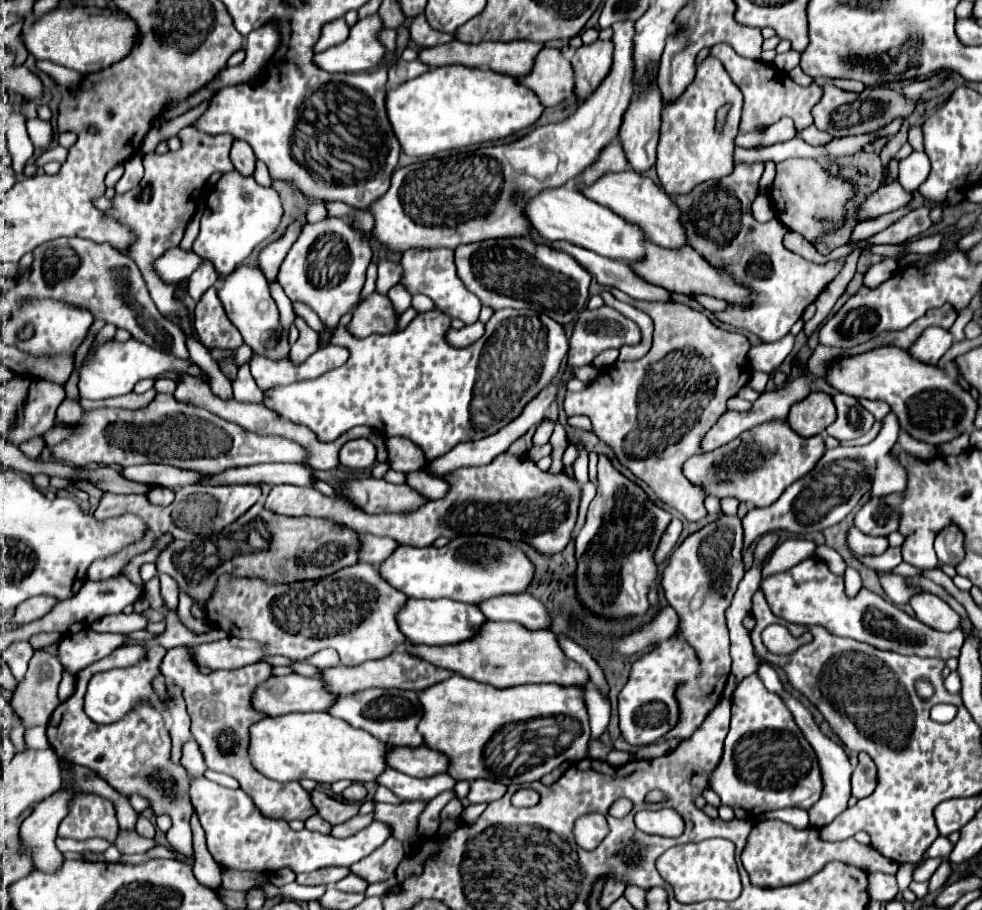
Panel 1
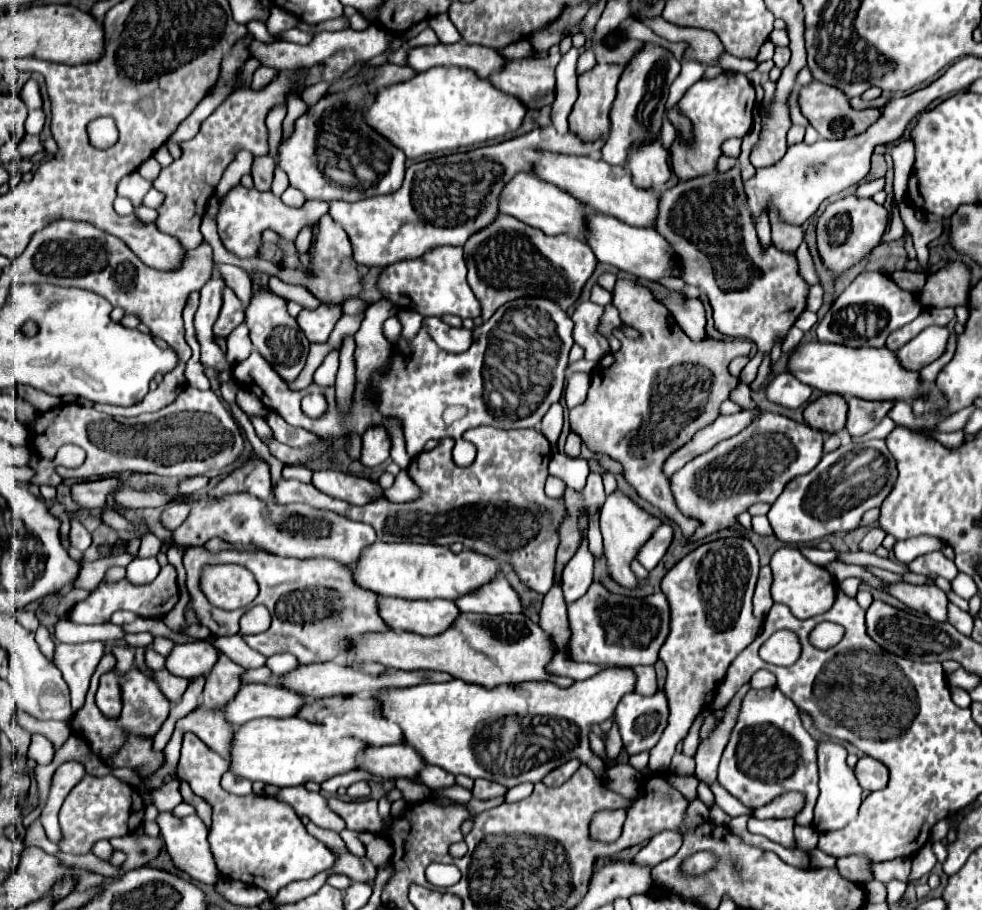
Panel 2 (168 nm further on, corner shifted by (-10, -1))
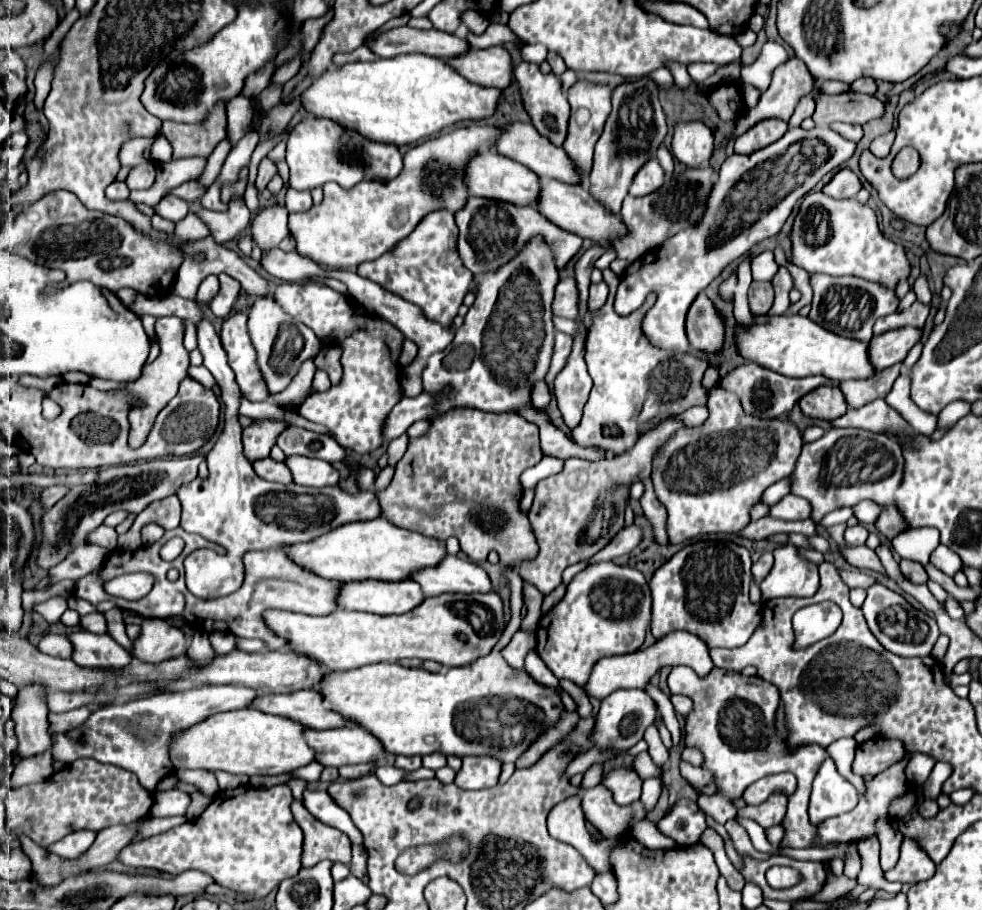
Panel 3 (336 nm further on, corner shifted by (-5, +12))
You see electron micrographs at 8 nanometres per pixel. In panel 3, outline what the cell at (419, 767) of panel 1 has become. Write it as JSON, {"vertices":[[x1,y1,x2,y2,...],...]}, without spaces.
{"vertices":[[345,726,345,728,335,728,335,730,307,730,305,738,309,742,309,746,317,752,317,762,321,762,323,766,347,766,347,764,365,764,365,762,373,762,377,764,383,756,385,750,379,746,377,738,373,738,373,734,369,734,369,730,361,730,359,726]]}

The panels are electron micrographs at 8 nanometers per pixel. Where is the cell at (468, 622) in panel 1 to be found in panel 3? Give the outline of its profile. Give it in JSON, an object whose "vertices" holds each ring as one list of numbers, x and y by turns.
{"vertices":[[365,580,365,582,347,582,339,594,339,606,345,610,359,610,371,614,405,614,417,608,425,596,421,588,411,580,403,582,381,582,381,580]]}

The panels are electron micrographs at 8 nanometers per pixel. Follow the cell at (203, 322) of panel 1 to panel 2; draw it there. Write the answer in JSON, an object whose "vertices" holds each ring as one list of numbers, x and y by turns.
{"vertices":[[230,287,224,289,224,305,218,315,218,321,214,323,214,335,216,337,228,337,234,327,238,327,244,321,244,307,240,299,234,295]]}

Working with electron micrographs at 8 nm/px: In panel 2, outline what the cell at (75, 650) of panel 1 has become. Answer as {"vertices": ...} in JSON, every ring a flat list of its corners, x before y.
{"vertices":[[80,643,80,645,56,645,54,665,62,671,64,681,70,687,72,713,76,713,84,705,84,697,88,691,90,677,104,655,104,643]]}

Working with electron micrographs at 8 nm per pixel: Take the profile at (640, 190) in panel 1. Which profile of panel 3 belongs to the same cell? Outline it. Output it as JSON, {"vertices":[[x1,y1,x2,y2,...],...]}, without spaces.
{"vertices":[[515,122,505,126,503,136,497,140,495,146,503,156,521,162,523,166,531,168,535,174,541,174,543,180,559,180,565,184,583,184,583,176,577,172,577,168,573,166,573,160,565,154,565,150,561,146,553,146,553,142,549,142,545,136,537,134,533,124,523,124,523,122]]}

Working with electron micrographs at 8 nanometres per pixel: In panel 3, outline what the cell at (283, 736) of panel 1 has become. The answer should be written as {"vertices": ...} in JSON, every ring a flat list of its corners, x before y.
{"vertices":[[253,708,221,712,179,732,171,744,171,760,175,768,225,770,247,776,293,772,315,760,311,746,305,742,305,730,309,728,291,718,265,714]]}

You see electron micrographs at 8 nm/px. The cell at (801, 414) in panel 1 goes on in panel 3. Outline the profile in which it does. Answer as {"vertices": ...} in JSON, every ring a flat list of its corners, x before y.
{"vertices":[[819,386,799,400,801,412,811,418,835,420,847,410,843,392,837,386]]}

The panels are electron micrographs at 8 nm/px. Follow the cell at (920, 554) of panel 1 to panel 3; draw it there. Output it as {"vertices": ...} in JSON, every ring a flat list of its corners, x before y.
{"vertices":[[941,544,931,552,931,564,937,566,947,576,955,576,955,572,963,568,961,558,953,550,949,550,947,546,941,546]]}

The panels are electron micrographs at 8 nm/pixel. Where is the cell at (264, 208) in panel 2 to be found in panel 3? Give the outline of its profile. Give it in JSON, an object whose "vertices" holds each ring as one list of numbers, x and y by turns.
{"vertices":[[289,188,287,190,287,196,285,196,285,208,289,212,305,212,313,206,313,200,311,200,311,192,309,190,293,190]]}

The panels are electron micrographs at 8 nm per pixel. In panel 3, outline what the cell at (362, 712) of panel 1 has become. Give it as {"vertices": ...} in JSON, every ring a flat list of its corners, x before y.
{"vertices":[[313,688,297,690,291,694,259,696,251,708,263,710,267,714,293,718,313,730,329,730,329,728,341,728,341,726,351,724,351,722,345,722,341,714,333,714,333,710,325,706,321,692]]}

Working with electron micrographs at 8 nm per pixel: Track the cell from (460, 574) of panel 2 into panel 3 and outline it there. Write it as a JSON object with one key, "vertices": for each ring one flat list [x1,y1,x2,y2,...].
{"vertices":[[375,518,367,522,351,522,345,526,339,526,337,530,331,530,329,534,323,534,307,544,289,546,287,554,303,568,321,574,323,578,333,578,339,582,363,582,363,580,385,580,385,582,401,582,401,578,409,580,413,570,423,570,429,566,437,566,441,558,445,558,445,544,437,542,435,538,425,538,423,534,415,534,411,530,403,530,395,524,391,524,385,518]]}

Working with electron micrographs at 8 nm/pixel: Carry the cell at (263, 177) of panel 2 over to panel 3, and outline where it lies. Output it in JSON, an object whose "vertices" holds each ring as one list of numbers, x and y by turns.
{"vertices":[[267,156,261,160,261,164,259,164,259,174,257,174,257,190,261,192,261,190,265,190,265,186,267,186,267,182,273,178,277,174,277,168,275,168,275,164,273,164,273,160,269,160]]}

